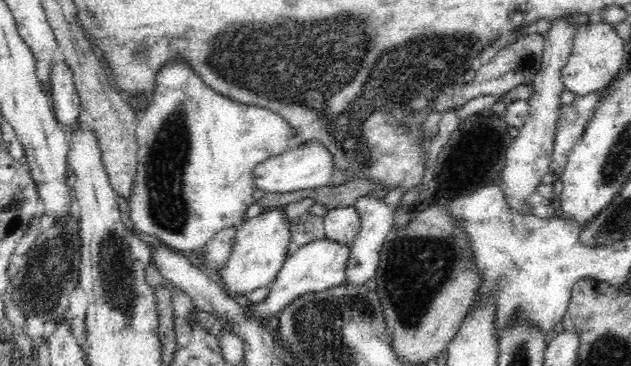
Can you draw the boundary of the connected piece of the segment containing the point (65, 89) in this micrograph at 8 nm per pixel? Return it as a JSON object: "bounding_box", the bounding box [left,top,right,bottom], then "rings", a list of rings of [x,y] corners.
{"bounding_box":[51,61,81,132],"rings":[[[65,61],[56,62],[51,74],[51,97],[54,99],[53,112],[56,116],[57,122],[68,126],[68,132],[74,132],[74,127],[79,126],[81,101],[76,89],[73,71],[66,66]]]}

